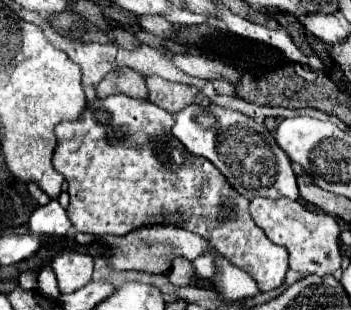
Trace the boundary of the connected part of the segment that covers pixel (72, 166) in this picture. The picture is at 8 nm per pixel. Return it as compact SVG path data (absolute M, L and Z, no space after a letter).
M115 94L107 98L91 100L83 114L71 122L63 120L57 124L57 148L55 148L55 170L59 170L65 180L69 182L69 208L67 216L77 232L103 236L123 236L139 226L147 224L173 224L181 226L183 230L191 230L207 240L209 248L207 254L193 260L195 272L199 278L213 278L215 276L215 260L213 254L217 252L233 266L249 272L261 292L269 292L281 286L285 272L289 270L289 256L287 250L273 244L263 230L253 222L249 214L249 200L229 188L225 176L219 176L219 170L205 158L193 156L183 148L183 144L171 134L173 114L165 112L163 108L155 106L149 100L135 100L125 94Z

